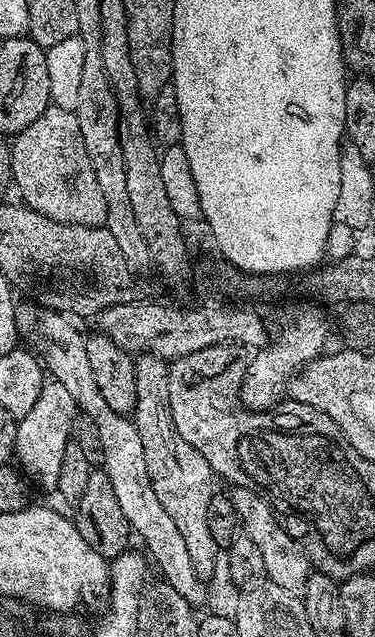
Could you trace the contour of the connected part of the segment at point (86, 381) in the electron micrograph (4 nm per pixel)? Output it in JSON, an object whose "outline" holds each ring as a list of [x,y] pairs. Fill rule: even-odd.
{"outline":[[[27,305],[18,310],[18,332],[36,333],[39,336],[39,345],[43,348],[41,357],[45,362],[46,372],[65,386],[65,391],[69,391],[69,395],[73,395],[73,399],[79,405],[80,414],[89,418],[97,427],[97,435],[103,448],[102,472],[109,475],[109,483],[113,483],[113,492],[117,495],[117,504],[125,514],[125,519],[129,519],[132,534],[143,540],[142,548],[146,556],[153,562],[154,568],[156,565],[163,572],[162,580],[166,584],[180,592],[190,605],[199,607],[207,597],[207,589],[203,586],[206,585],[204,578],[197,576],[193,571],[189,551],[181,540],[181,531],[177,531],[177,523],[173,523],[169,511],[161,507],[161,499],[157,499],[157,491],[153,491],[149,467],[145,467],[145,447],[141,447],[141,435],[137,435],[134,420],[113,411],[113,407],[105,403],[105,398],[97,387],[97,379],[93,379],[93,367],[89,367],[84,334],[79,334],[63,313],[52,312],[39,305],[38,307]]]}

